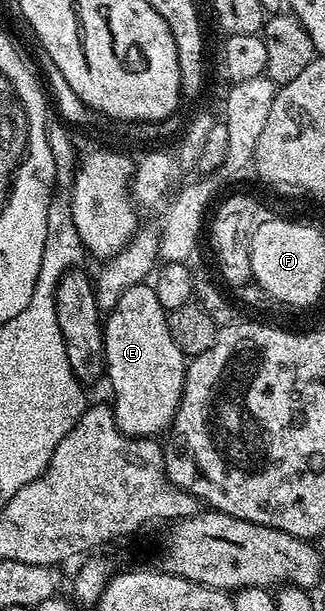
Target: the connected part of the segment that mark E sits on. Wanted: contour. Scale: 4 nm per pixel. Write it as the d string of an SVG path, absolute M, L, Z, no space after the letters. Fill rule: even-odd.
M150 284L133 285L121 295L116 306L106 314L103 327L103 359L105 377L111 380L115 392L115 426L129 439L151 439L162 431L170 430L171 421L179 407L179 400L185 387L188 362L177 347L167 322L168 310L157 303L157 295Z

